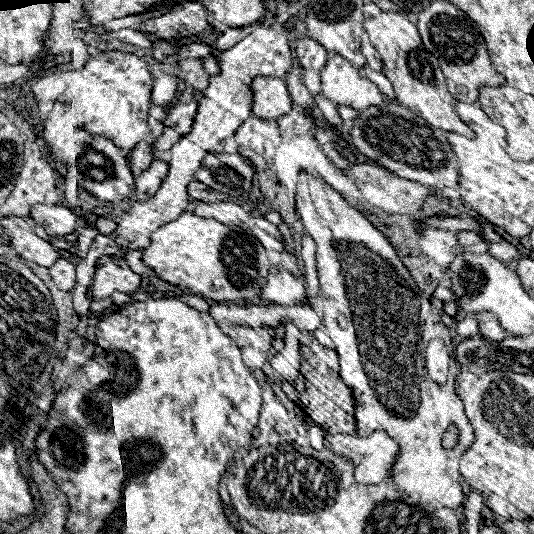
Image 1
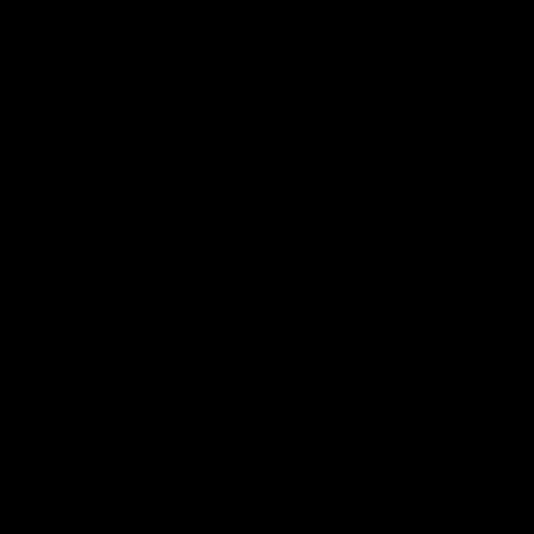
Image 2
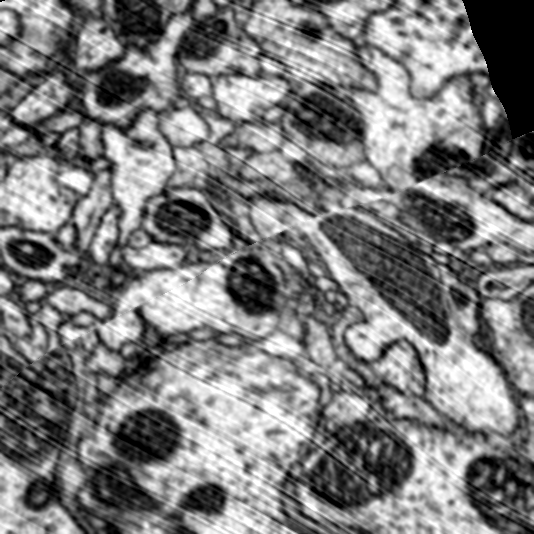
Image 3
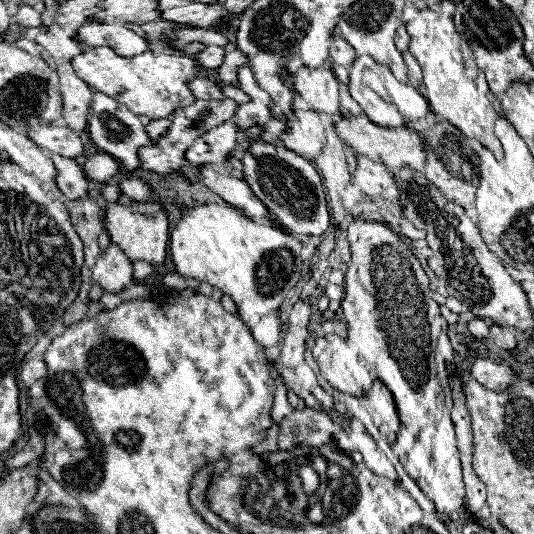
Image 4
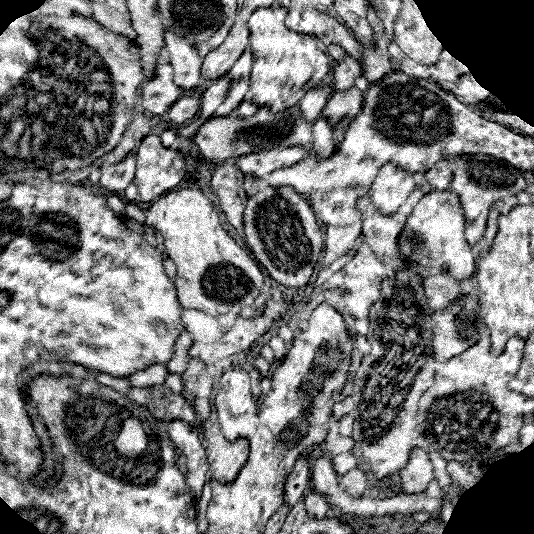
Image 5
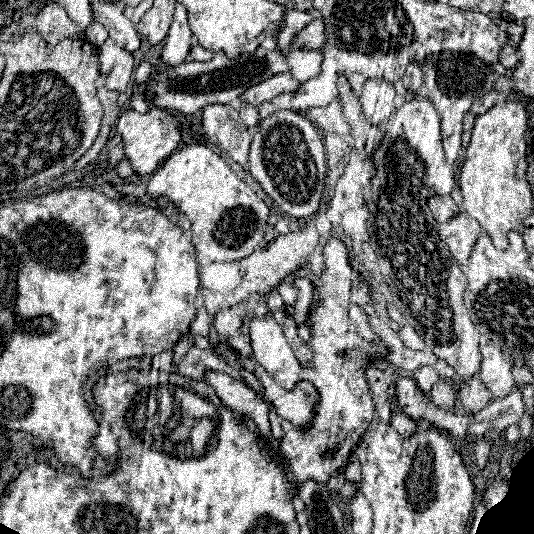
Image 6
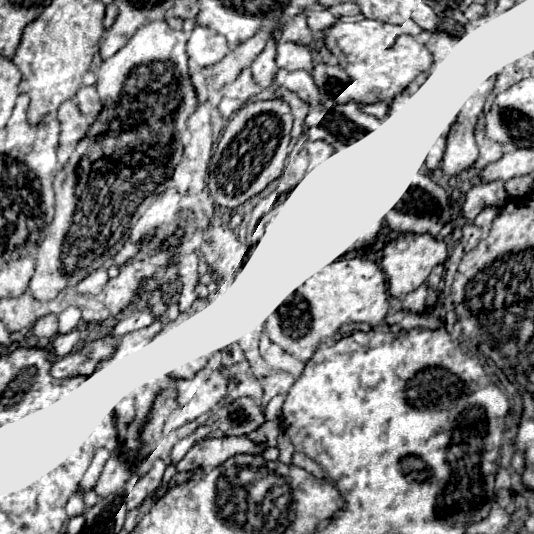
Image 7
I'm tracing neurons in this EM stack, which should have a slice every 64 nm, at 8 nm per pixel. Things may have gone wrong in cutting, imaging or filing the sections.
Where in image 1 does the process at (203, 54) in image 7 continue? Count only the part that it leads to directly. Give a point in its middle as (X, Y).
(269, 100)

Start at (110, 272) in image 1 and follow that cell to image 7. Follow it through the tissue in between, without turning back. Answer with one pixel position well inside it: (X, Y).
(409, 266)

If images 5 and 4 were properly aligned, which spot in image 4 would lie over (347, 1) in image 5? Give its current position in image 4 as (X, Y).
(162, 4)

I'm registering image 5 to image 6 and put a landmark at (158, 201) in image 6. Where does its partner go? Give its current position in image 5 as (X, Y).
(149, 230)

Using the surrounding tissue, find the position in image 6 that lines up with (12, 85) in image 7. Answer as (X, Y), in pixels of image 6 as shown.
(529, 231)

